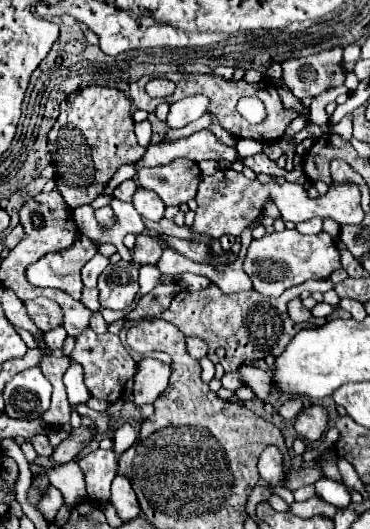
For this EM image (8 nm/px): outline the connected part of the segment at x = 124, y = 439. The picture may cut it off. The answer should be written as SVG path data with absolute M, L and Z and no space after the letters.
M122 424L116 432L114 432L114 452L120 456L124 450L128 450L134 442L136 442L136 432L134 432L134 428L132 428L132 424Z

